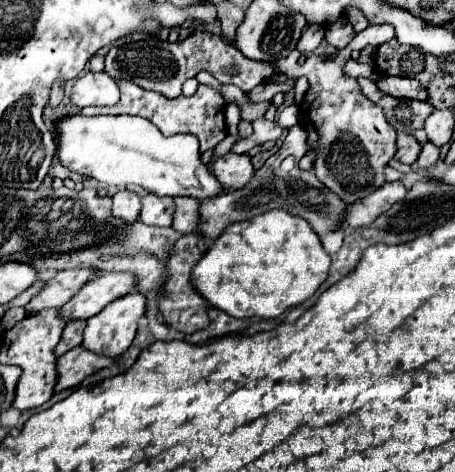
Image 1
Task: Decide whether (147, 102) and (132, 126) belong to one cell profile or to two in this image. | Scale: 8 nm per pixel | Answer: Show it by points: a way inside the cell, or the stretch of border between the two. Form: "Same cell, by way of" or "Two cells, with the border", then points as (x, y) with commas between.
Two cells, with the border (81, 113), (85, 116), (126, 114), (143, 117), (158, 127), (165, 136), (177, 134), (192, 134), (196, 136), (199, 141), (201, 154)

